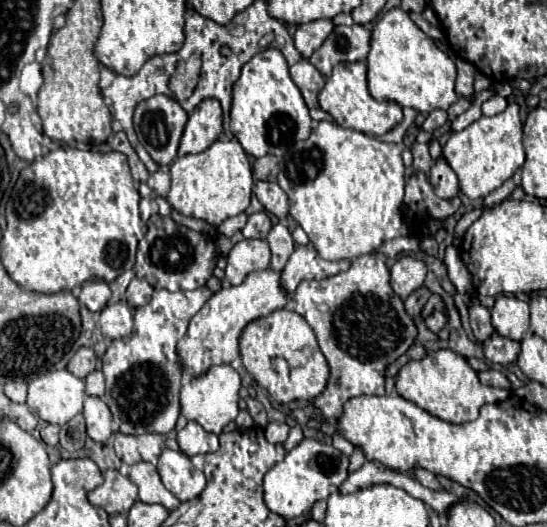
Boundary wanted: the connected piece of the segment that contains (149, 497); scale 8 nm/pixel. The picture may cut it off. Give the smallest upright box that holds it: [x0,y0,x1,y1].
[129,463,179,511]

